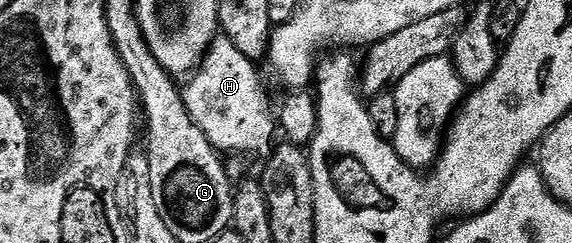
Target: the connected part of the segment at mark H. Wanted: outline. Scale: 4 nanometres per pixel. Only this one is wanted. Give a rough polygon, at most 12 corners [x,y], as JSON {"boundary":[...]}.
{"boundary":[[214,38],[181,95],[213,149],[274,149],[258,67]]}

